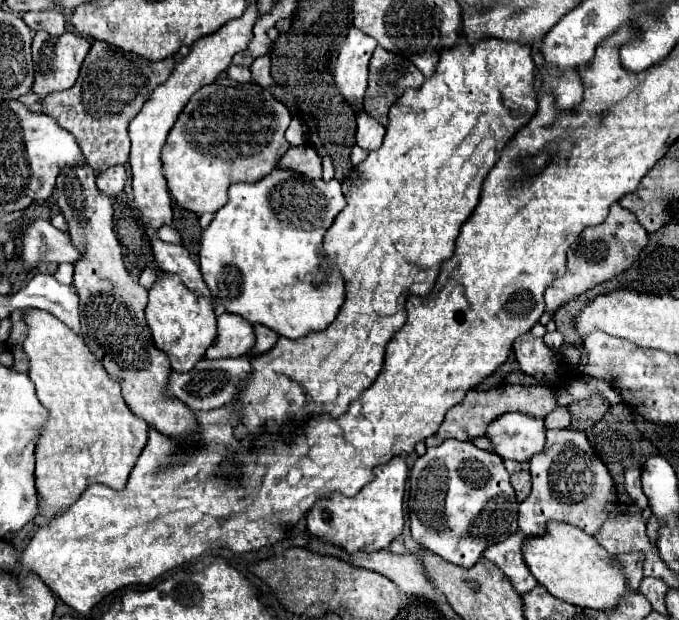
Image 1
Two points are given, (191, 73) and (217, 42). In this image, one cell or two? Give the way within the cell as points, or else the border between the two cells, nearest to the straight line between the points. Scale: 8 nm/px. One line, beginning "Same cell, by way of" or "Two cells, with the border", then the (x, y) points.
Same cell, by way of (194, 76)

